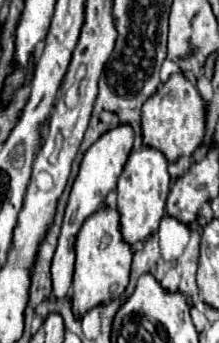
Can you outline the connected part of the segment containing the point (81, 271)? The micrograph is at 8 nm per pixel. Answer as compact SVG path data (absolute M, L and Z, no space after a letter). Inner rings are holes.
M102 205L96 213L92 213L76 239L76 271L74 271L74 311L84 315L90 307L118 297L126 285L132 263L132 247L122 237L120 213L116 207Z

